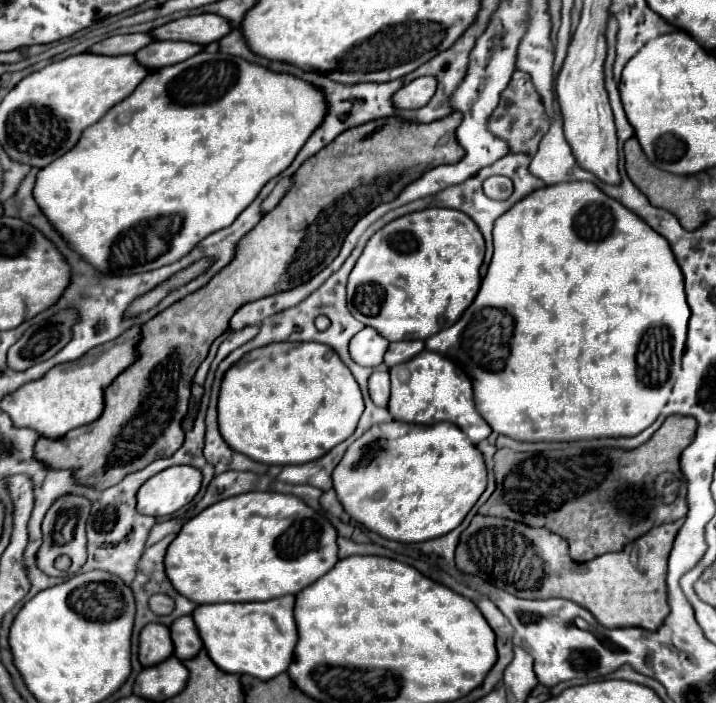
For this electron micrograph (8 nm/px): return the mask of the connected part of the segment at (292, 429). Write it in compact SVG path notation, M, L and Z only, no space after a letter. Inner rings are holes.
M279 342L253 350L227 370L219 394L219 430L227 444L263 464L305 464L349 438L363 414L363 396L351 370L323 344Z

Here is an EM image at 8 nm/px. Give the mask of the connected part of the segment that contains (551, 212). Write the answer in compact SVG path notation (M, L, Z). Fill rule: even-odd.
M561 182L561 184L553 184L553 186L545 186L545 188L539 188L539 190L533 190L533 192L531 192L531 194L527 194L527 196L525 196L525 198L523 198L523 200L521 200L521 202L519 202L519 204L515 204L515 206L511 206L511 210L507 210L507 212L505 212L505 214L503 214L503 216L499 216L499 218L497 218L497 220L495 220L495 228L493 228L493 244L495 244L495 252L493 252L493 258L491 258L491 264L489 264L489 272L487 272L487 276L485 276L485 278L483 278L483 284L481 284L481 290L479 290L479 294L477 294L477 298L475 298L475 300L473 300L473 304L471 304L471 306L469 306L469 308L467 308L467 310L465 310L465 314L463 314L463 316L461 316L461 318L459 318L459 320L457 320L457 322L455 322L455 324L453 324L453 326L449 326L449 328L447 328L447 330L441 330L441 332L439 332L439 334L435 334L435 336L431 336L431 338L427 338L427 340L425 340L425 344L427 344L427 348L429 348L429 350L433 350L433 352L439 352L439 354L443 354L443 356L449 356L449 358L453 358L453 360L455 360L455 362L459 362L459 364L461 364L461 366L463 366L463 370L465 370L465 372L467 372L467 374L469 374L469 378L471 378L471 382L473 382L473 390L475 390L475 404L477 404L477 410L479 410L479 414L481 414L481 416L483 416L483 418L485 418L485 420L487 420L487 424L491 424L491 428L493 428L493 432L497 432L497 434L505 434L505 436L511 436L511 438L515 438L515 440L521 440L521 442L571 442L571 440L591 440L591 438L617 438L617 436L635 436L635 434L639 434L639 432L641 432L641 430L645 430L645 428L647 428L647 426L651 426L651 424L653 424L653 422L655 422L655 420L657 420L657 416L659 416L659 414L661 414L661 410L663 410L663 406L665 406L665 404L667 404L667 400L669 400L669 394L671 394L671 388L673 388L673 384L675 384L675 380L677 380L677 376L679 376L679 370L681 370L681 356L683 356L683 350L685 350L685 338L687 338L687 320L689 320L689 306L687 306L687 300L685 300L685 290L683 290L683 272L681 272L681 268L679 268L679 264L677 264L677 262L675 262L675 256L673 256L673 254L671 254L671 248L669 248L669 246L667 246L667 242L665 242L665 238L663 238L663 236L661 236L661 234L657 234L657 232L655 232L655 230L651 230L651 226L647 226L647 224L645 224L645 222L643 222L643 218L639 218L639 216L637 216L637 214L635 214L635 212L631 212L631 210L627 210L627 208L625 208L625 206L623 206L623 204L621 204L621 202L619 202L619 200L615 200L615 198L611 198L611 196L607 196L607 194L603 194L603 192L601 192L601 190L599 190L599 188L597 188L597 186L595 186L595 184L593 184L593 182ZM657 342L659 342L659 344L661 344L661 346L667 346L667 364L659 364L659 362L657 362L657 358L655 358L655 356L657 356L657 354L653 354L653 352L655 352L655 344L657 344Z

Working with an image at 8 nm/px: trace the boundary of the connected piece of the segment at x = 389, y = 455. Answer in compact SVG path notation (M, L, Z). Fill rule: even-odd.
M397 420L371 426L345 452L333 470L333 488L345 512L367 530L397 542L425 542L457 528L487 488L483 454L451 422L433 426L403 424Z

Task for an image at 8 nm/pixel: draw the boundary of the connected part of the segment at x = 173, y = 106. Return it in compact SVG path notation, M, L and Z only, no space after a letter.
M201 52L181 64L169 66L169 68L159 68L153 70L139 86L137 90L113 106L97 124L89 126L83 132L83 138L75 144L73 150L69 150L63 158L57 158L51 162L51 166L45 166L37 174L37 186L33 190L33 196L49 222L65 236L65 240L89 262L93 264L99 272L107 274L137 274L137 272L149 272L157 270L165 264L171 264L179 258L183 258L187 252L193 250L203 238L209 234L227 228L241 210L257 198L259 190L275 176L279 176L283 170L291 166L295 160L297 152L303 148L303 142L319 128L327 114L327 100L325 92L301 78L295 78L291 74L281 74L273 72L269 68L263 68L259 64L251 64L239 56L223 54L223 52Z

